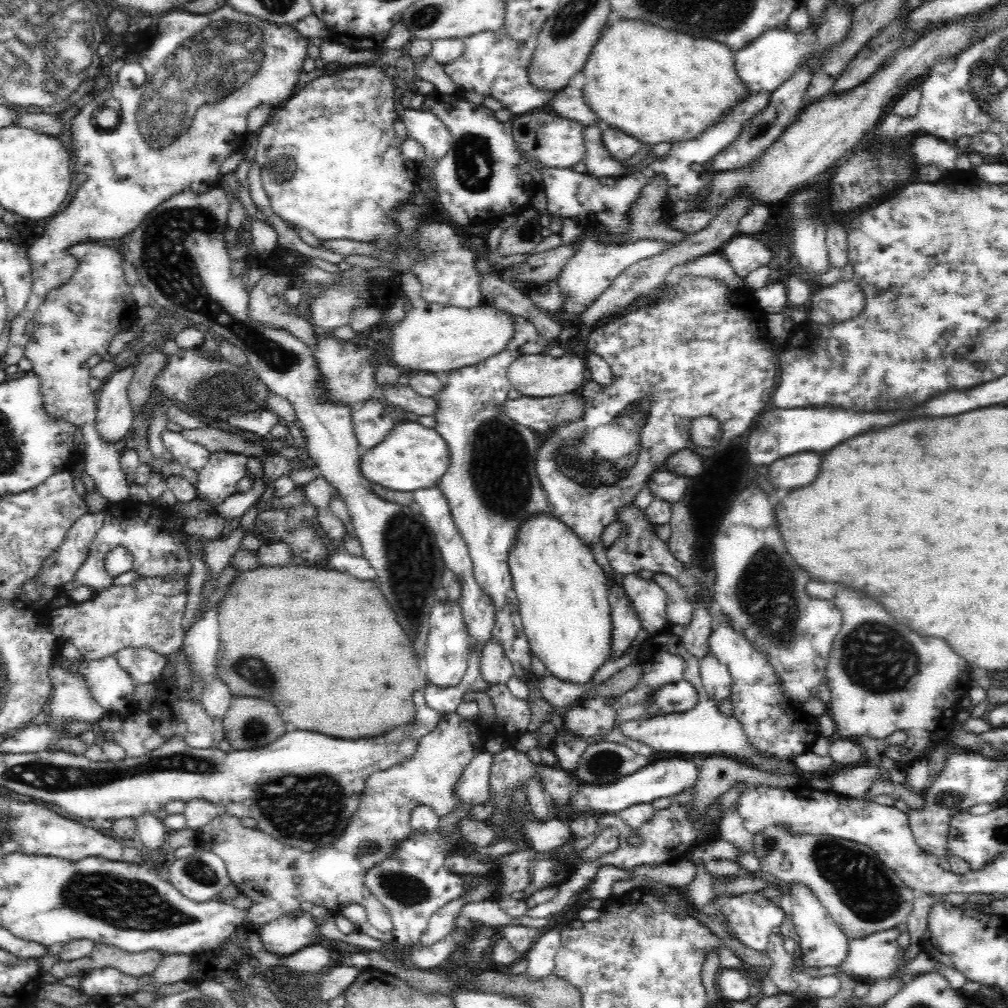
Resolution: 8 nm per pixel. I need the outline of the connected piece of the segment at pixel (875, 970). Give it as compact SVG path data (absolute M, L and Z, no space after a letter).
M895 927L861 939L847 939L848 955L839 970L870 982L888 978L899 966L900 930Z

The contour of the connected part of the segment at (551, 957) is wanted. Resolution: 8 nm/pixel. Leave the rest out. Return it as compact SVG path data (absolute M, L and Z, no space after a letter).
M554 927L546 930L534 941L522 957L528 960L527 974L534 978L550 976L555 969L556 954L560 950L561 930Z

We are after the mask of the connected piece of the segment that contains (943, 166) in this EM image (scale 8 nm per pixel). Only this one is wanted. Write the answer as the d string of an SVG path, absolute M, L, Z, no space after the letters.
M923 135L914 138L909 155L914 160L914 167L933 164L945 176L955 172L956 157L959 152L946 141L935 136Z

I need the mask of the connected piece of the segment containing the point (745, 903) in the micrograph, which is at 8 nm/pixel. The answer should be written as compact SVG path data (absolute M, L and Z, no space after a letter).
M747 892L722 901L722 911L736 931L742 944L765 953L772 933L778 932L787 916L787 909L779 908L762 894Z

